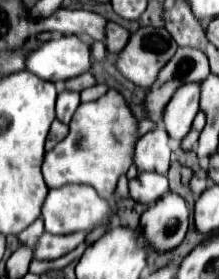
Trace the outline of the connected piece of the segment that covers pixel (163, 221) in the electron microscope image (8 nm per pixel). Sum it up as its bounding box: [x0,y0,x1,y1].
[141,192,189,252]

